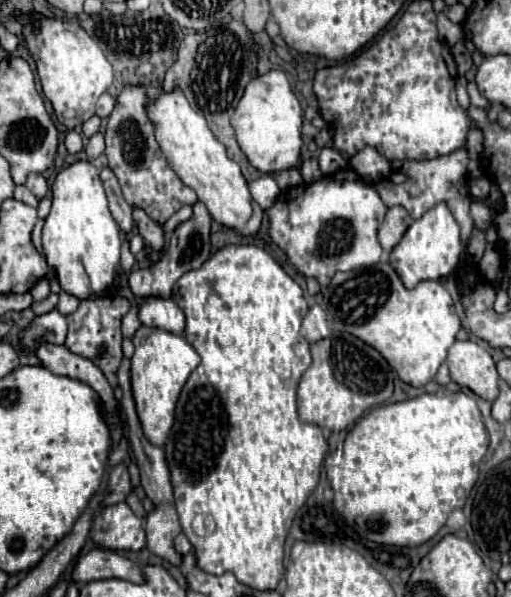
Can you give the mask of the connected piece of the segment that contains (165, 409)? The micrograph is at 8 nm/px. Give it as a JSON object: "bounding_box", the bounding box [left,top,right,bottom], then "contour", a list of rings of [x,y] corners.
{"bounding_box":[130,325,200,447],"contour":[[[142,325],[134,333],[132,343],[136,351],[132,355],[130,377],[132,377],[132,395],[136,403],[136,413],[142,423],[144,437],[150,443],[162,447],[162,443],[166,443],[166,435],[170,433],[170,427],[174,421],[174,407],[176,407],[180,389],[184,387],[188,375],[198,367],[200,355],[182,335],[176,335],[164,329],[146,327],[146,325]]]}

